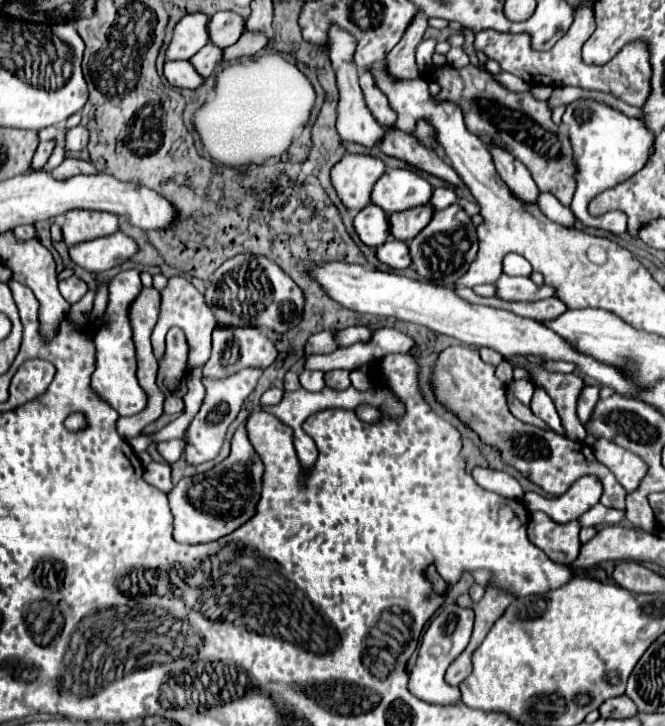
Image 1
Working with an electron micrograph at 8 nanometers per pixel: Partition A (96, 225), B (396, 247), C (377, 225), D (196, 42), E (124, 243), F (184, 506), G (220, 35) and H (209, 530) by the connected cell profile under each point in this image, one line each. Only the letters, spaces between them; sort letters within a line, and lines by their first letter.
A
B
C
D
E
F H
G

